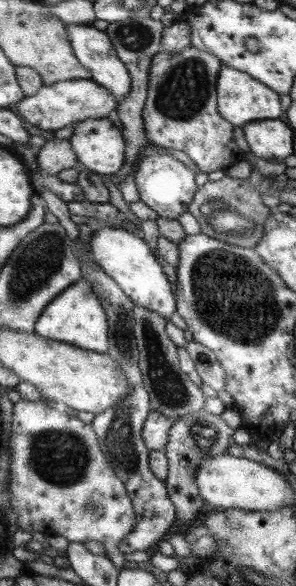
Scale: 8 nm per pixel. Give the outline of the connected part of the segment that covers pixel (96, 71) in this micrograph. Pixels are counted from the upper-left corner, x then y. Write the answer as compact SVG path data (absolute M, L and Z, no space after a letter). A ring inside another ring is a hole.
M92 24L82 26L67 25L66 33L68 35L68 41L73 47L74 55L91 73L90 81L105 87L107 91L114 95L116 102L118 102L116 109L120 108L120 102L130 93L131 77L128 68L117 56L117 52L114 50L108 35L104 31L96 29Z

